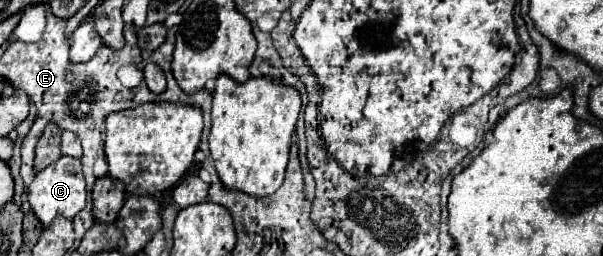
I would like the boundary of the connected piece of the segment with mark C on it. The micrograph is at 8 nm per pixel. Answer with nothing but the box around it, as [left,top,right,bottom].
[28,156,86,226]

